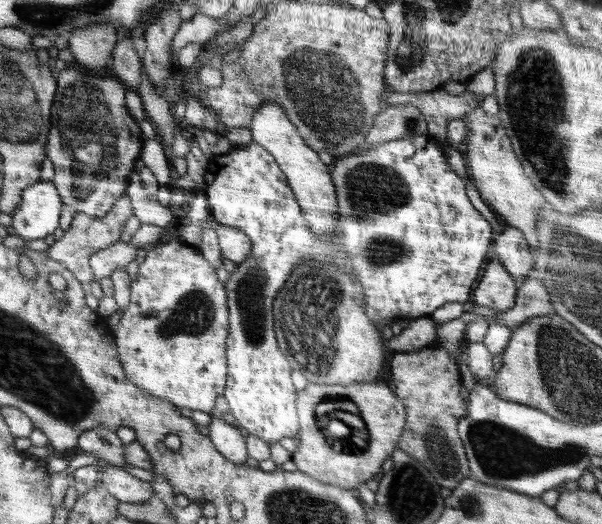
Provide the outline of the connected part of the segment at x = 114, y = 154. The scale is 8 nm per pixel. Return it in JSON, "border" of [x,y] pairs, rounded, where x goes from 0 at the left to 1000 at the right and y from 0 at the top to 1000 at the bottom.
{"border":[[[126,128],[98,139],[76,298],[90,313],[86,345],[101,382],[126,406],[174,414],[208,368],[214,334],[223,328],[226,307],[234,305],[243,265],[213,214],[209,176],[193,151],[150,147]]]}

